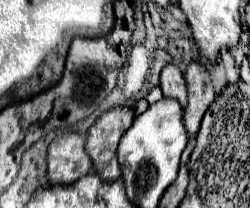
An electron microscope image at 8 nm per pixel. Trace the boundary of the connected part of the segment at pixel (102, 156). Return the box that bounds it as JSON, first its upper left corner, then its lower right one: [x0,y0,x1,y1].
[86,108,134,182]

